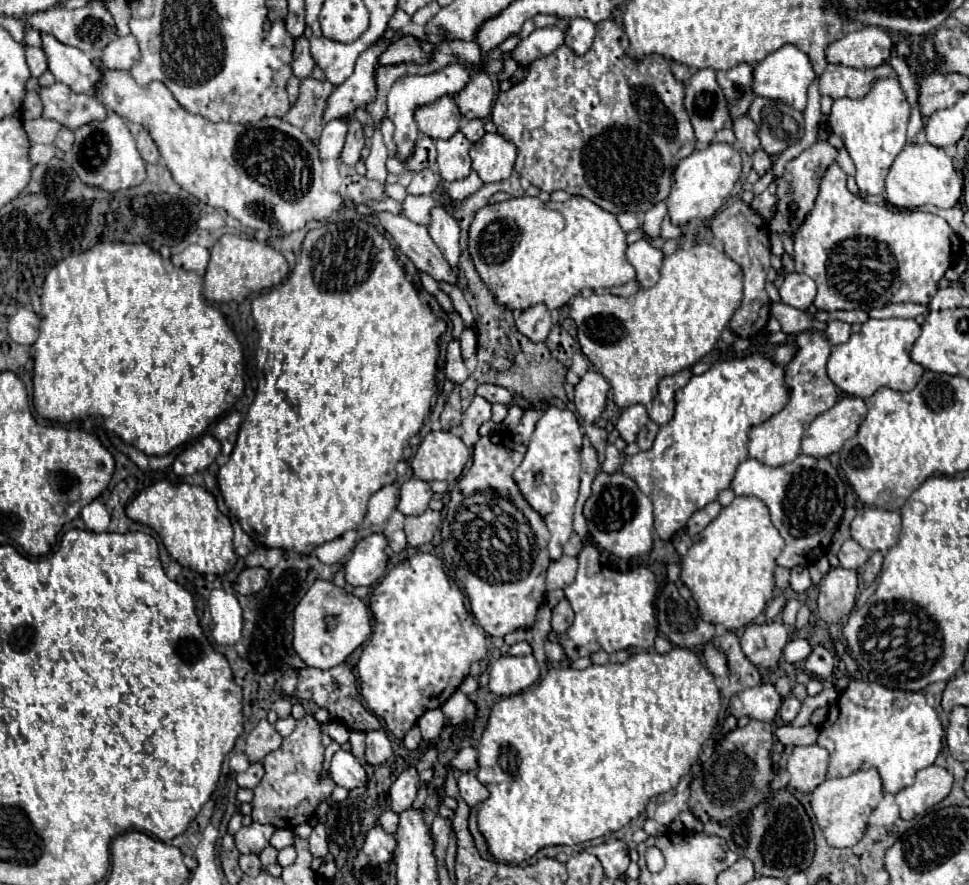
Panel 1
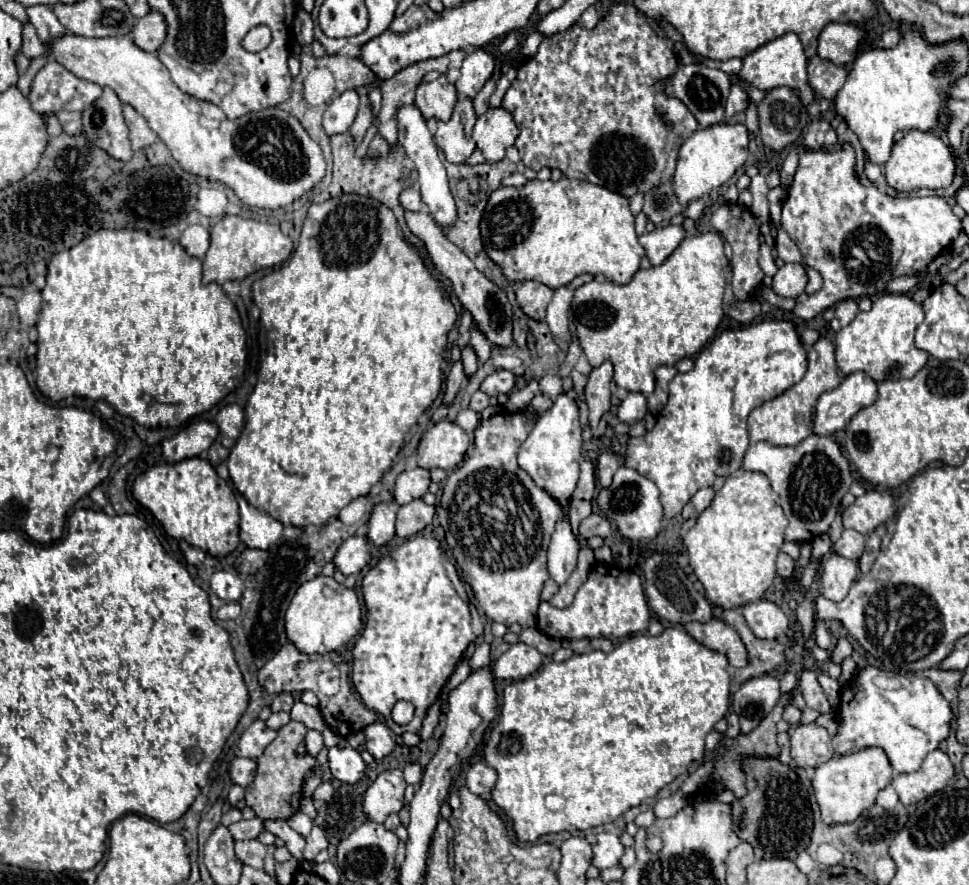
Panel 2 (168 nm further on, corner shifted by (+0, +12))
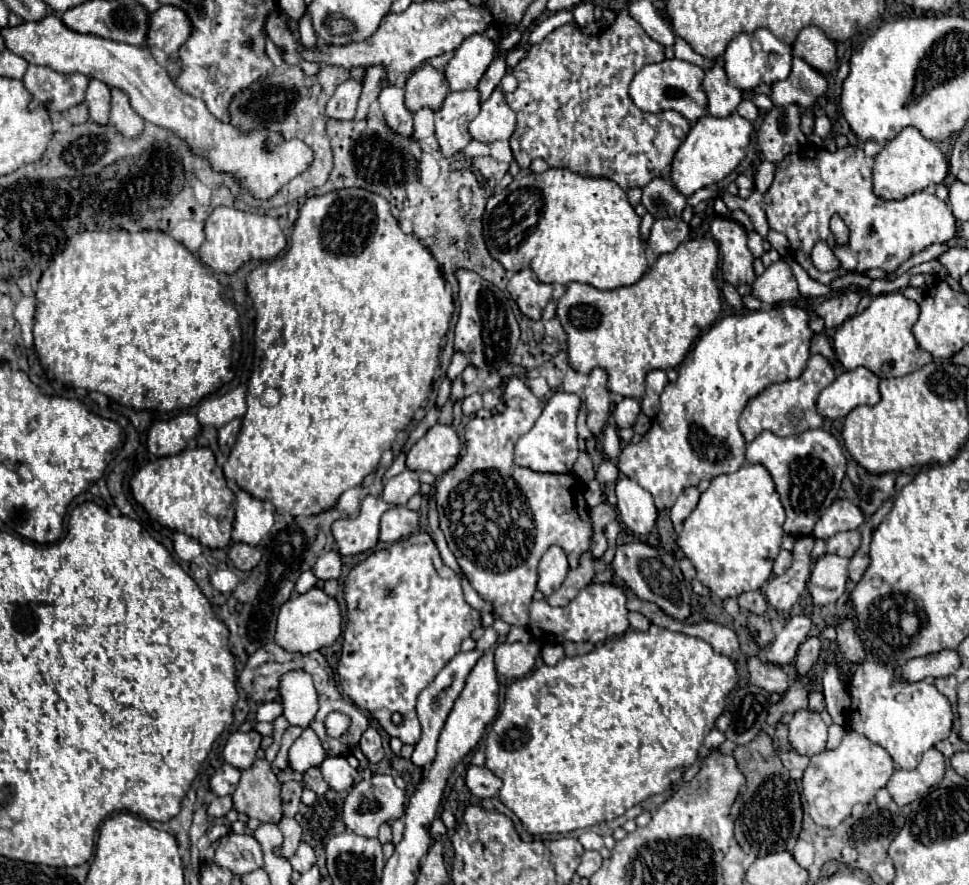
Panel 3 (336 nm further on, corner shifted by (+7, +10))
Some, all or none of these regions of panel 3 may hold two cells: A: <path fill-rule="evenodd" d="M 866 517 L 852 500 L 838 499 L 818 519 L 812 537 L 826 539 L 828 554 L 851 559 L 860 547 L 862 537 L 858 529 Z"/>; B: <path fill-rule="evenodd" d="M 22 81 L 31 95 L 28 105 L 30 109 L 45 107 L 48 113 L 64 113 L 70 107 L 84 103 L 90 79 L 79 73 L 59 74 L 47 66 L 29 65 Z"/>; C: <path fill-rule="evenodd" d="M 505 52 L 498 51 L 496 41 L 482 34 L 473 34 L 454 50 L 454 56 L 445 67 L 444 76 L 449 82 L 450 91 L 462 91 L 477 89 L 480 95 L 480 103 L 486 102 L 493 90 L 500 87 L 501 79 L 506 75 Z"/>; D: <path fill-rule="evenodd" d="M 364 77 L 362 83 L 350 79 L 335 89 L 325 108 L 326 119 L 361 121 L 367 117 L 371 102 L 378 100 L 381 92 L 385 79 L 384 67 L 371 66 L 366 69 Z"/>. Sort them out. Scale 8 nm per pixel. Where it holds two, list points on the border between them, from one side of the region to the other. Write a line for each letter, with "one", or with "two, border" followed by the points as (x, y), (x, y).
A: two, border (857, 529), (839, 531), (825, 538)
B: one
C: two, border (498, 51), (480, 77), (476, 88)
D: two, border (362, 83), (353, 116), (354, 119)

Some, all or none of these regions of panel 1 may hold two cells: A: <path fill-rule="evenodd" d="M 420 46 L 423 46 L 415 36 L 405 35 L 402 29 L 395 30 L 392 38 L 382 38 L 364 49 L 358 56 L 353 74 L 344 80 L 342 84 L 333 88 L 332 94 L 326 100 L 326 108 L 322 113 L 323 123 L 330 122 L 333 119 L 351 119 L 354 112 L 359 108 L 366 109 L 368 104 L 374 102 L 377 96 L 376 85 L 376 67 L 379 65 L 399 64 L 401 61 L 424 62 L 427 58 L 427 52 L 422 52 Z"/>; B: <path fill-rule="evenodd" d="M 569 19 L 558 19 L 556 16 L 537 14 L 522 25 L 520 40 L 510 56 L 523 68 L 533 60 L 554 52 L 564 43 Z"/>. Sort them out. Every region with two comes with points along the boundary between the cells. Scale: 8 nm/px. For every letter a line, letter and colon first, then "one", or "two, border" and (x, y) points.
A: two, border (405, 35), (394, 41), (379, 56), (379, 64)
B: two, border (559, 19), (553, 26), (536, 27), (520, 39)

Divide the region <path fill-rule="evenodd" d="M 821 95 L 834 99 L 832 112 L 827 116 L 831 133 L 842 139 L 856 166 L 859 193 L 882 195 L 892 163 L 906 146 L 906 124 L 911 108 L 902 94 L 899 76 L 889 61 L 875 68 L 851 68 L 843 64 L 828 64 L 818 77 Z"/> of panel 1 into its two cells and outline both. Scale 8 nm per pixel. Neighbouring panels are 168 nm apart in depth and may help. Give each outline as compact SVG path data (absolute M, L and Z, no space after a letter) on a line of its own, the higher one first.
M889 61L875 68L864 69L851 68L843 64L828 64L818 77L818 85L821 95L834 100L839 98L861 100L872 90L874 83L888 78L899 79Z
M899 79L878 80L861 100L839 98L834 100L831 109L832 112L827 116L827 126L831 133L842 139L843 146L854 161L859 193L884 194L888 171L896 156L906 146L906 124L909 124L911 112L910 105L902 94Z

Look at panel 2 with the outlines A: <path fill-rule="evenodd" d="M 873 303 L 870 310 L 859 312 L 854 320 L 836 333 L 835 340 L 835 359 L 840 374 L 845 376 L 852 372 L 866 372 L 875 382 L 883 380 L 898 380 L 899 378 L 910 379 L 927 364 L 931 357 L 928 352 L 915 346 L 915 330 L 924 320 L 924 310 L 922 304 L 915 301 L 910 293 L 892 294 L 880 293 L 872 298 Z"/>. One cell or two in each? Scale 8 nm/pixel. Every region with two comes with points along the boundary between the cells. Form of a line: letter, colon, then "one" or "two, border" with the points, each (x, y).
A: one

